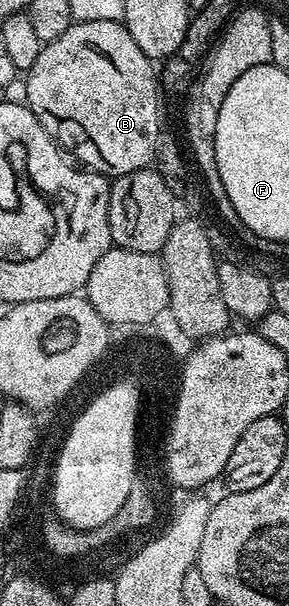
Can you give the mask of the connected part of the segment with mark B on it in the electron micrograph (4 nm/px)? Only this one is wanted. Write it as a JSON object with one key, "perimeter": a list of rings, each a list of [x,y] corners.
{"perimeter":[[[121,21],[73,22],[66,34],[47,41],[41,47],[38,62],[34,62],[34,66],[26,73],[26,79],[29,88],[28,109],[36,115],[38,122],[42,122],[57,145],[65,153],[73,152],[77,156],[75,159],[85,169],[115,178],[153,163],[162,140],[162,89],[153,61],[142,54],[142,50],[138,50],[138,42],[130,38],[128,29]]]}

